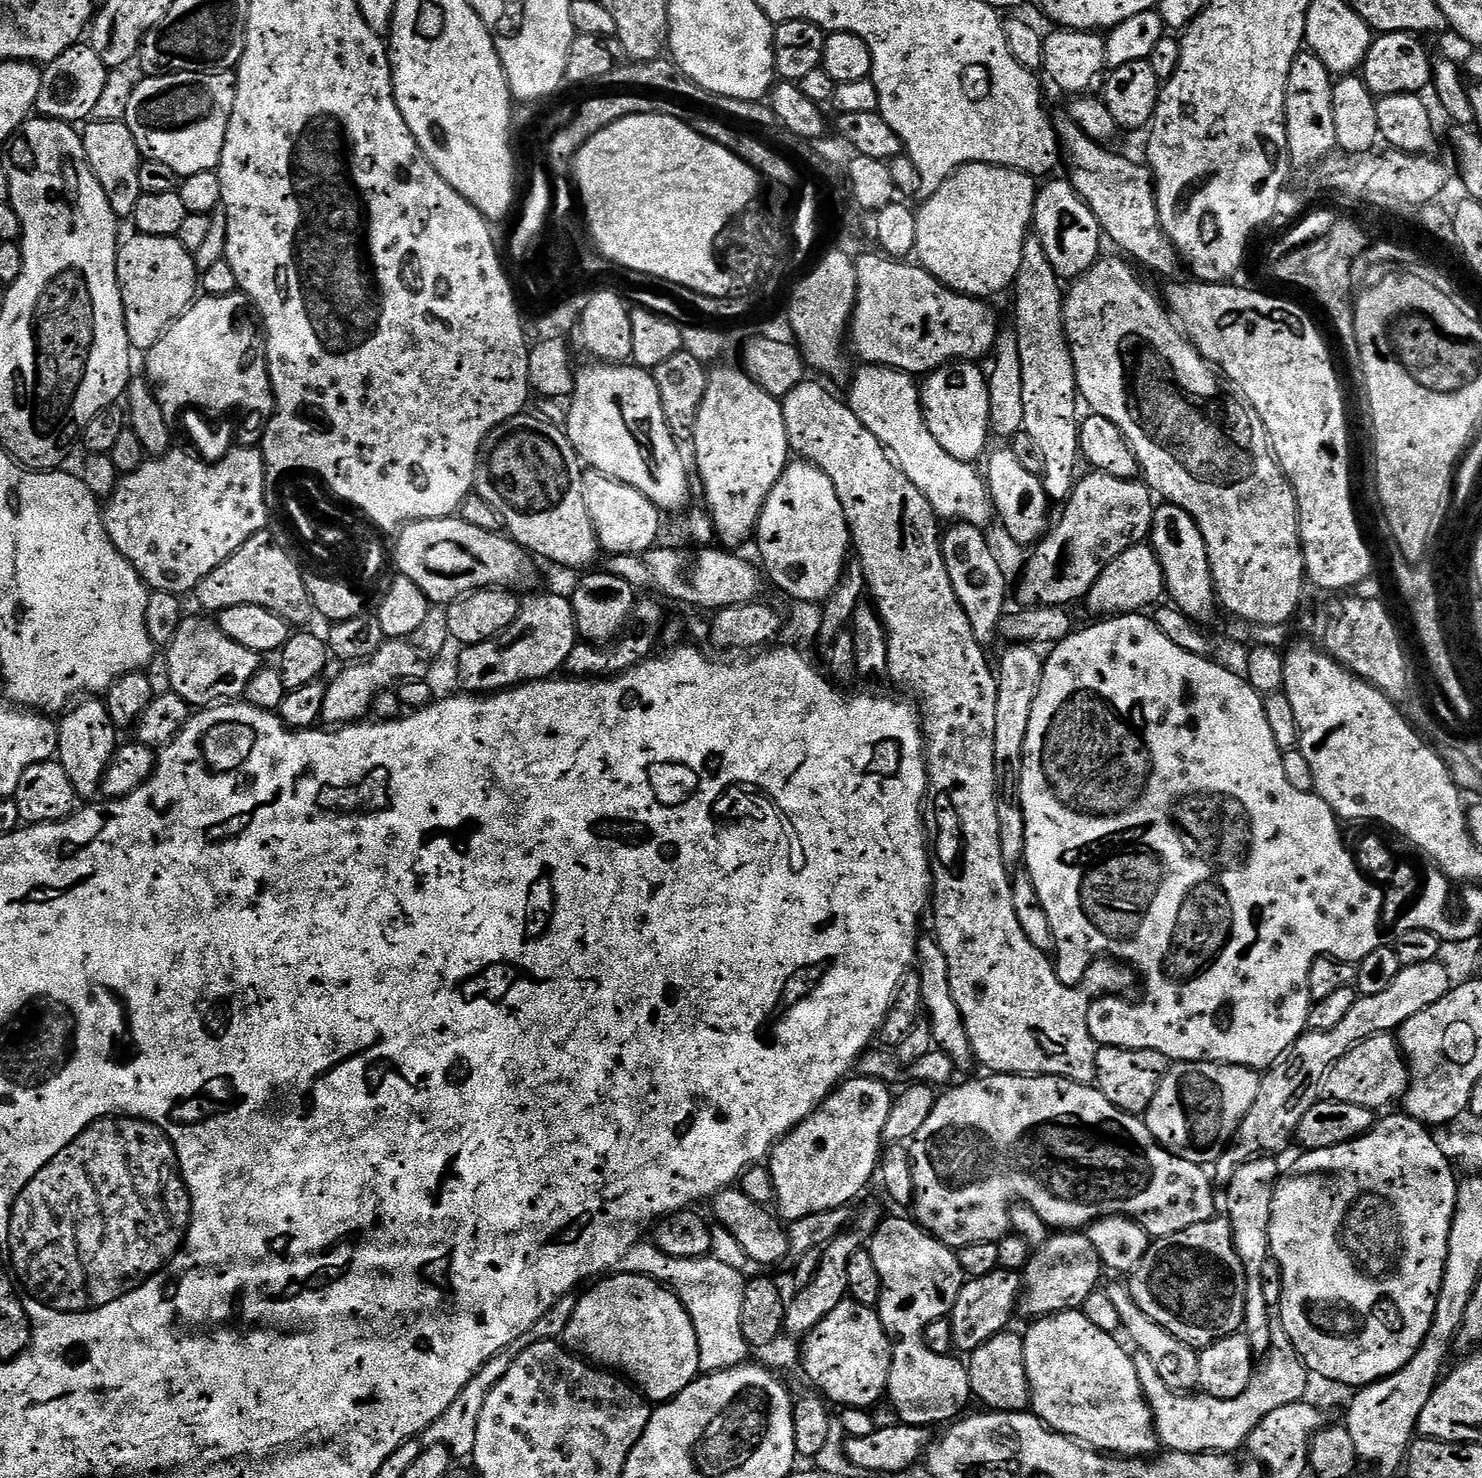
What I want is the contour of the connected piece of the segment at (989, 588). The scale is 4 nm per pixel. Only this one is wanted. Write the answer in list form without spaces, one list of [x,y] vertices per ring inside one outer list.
[[[959,522],[949,528],[951,529],[947,529],[943,535],[941,548],[951,584],[958,594],[960,605],[966,610],[975,638],[980,644],[991,646],[998,640],[999,626],[1006,614],[1006,598],[1010,596],[1008,580],[990,548],[985,536],[987,533],[983,529]]]

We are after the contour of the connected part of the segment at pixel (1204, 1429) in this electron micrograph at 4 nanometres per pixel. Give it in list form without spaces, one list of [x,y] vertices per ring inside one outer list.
[[[1274,1314],[1269,1317],[1268,1324],[1272,1344],[1266,1354],[1269,1363],[1261,1375],[1253,1375],[1250,1386],[1237,1399],[1214,1398],[1205,1392],[1177,1394],[1170,1386],[1166,1386],[1166,1382],[1162,1382],[1154,1362],[1150,1362],[1148,1356],[1140,1354],[1135,1357],[1144,1396],[1152,1407],[1156,1435],[1165,1449],[1192,1455],[1204,1452],[1234,1454],[1238,1448],[1243,1449],[1247,1445],[1250,1434],[1268,1414],[1282,1409],[1283,1406],[1299,1404],[1307,1397],[1308,1382],[1312,1376],[1307,1364],[1298,1354],[1290,1332],[1286,1330],[1285,1320]]]

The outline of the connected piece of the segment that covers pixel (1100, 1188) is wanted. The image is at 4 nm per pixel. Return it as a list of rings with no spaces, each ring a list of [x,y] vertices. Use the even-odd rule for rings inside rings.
[[[992,1074],[989,1080],[972,1080],[953,1092],[941,1095],[936,1101],[930,1118],[926,1120],[924,1132],[932,1136],[928,1144],[928,1160],[915,1165],[912,1170],[916,1195],[914,1197],[915,1219],[925,1232],[931,1232],[936,1239],[947,1244],[953,1250],[959,1250],[971,1244],[995,1244],[1007,1237],[1010,1232],[1010,1206],[1019,1202],[1029,1204],[1052,1230],[1084,1230],[1104,1216],[1126,1216],[1145,1228],[1149,1237],[1165,1236],[1171,1238],[1181,1228],[1189,1228],[1198,1222],[1206,1222],[1217,1215],[1216,1192],[1212,1189],[1212,1180],[1201,1165],[1176,1156],[1167,1148],[1156,1143],[1154,1134],[1150,1134],[1147,1123],[1139,1115],[1123,1112],[1100,1093],[1099,1087],[1092,1084],[1080,1084],[1076,1080],[1067,1080],[1061,1076],[1005,1076]]]

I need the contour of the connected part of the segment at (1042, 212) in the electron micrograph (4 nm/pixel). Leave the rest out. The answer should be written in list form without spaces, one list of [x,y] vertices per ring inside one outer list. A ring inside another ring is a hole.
[[[1049,179],[1048,185],[1039,189],[1036,198],[1036,214],[1034,217],[1034,232],[1040,244],[1044,247],[1044,253],[1052,269],[1056,271],[1061,281],[1072,282],[1084,277],[1097,260],[1101,259],[1100,240],[1102,233],[1100,223],[1090,210],[1090,206],[1077,193],[1071,179]]]

